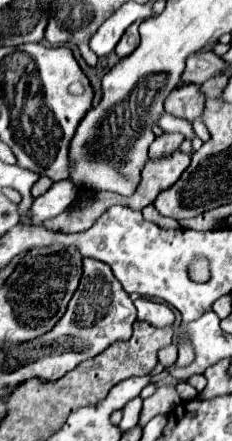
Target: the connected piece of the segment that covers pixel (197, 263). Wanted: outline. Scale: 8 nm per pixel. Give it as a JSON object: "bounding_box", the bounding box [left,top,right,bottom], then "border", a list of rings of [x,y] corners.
{"bounding_box":[188,257,210,283],"border":[[[204,257],[197,258],[188,268],[190,278],[198,283],[206,282],[210,278],[208,261]]]}

